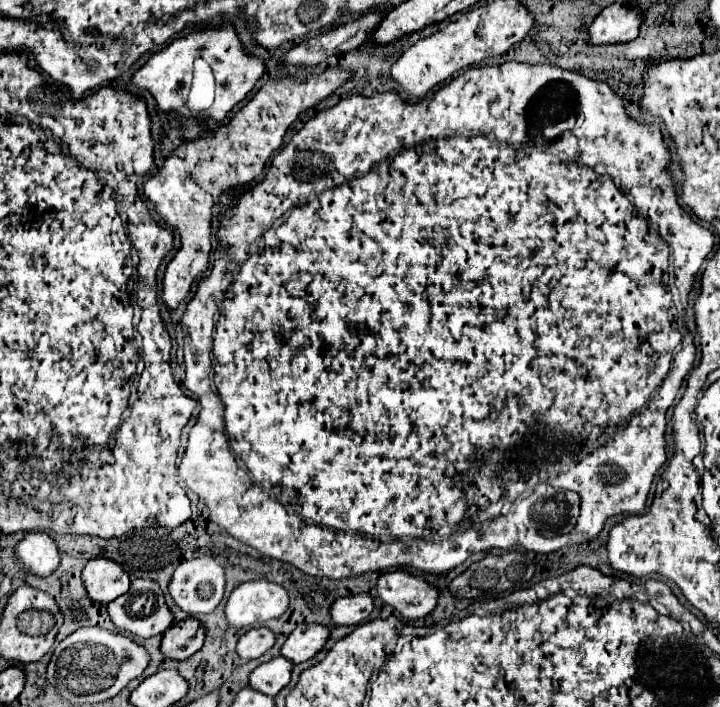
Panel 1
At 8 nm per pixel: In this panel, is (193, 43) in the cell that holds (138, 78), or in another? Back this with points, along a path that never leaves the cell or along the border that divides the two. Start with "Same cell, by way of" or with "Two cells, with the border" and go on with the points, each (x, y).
Same cell, by way of (146, 73), (172, 52)

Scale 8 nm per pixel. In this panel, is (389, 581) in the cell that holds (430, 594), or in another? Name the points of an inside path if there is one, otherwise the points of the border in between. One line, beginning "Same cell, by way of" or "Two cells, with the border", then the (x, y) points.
Same cell, by way of (410, 582)

